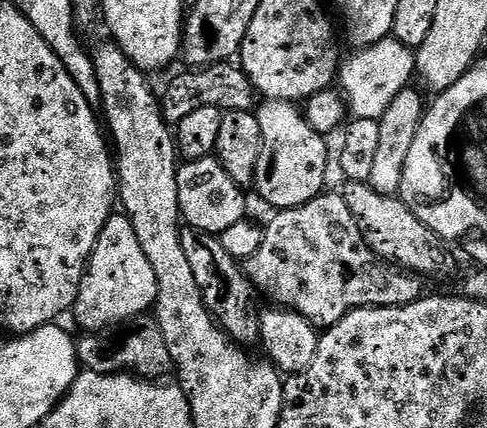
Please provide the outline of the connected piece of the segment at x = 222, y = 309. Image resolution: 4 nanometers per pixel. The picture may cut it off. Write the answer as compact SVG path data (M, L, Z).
M182 226L181 244L183 253L187 253L187 261L201 290L205 307L212 313L218 327L226 331L235 343L256 344L261 337L261 316L259 308L257 309L258 296L255 294L253 284L245 276L242 264L223 249L221 240L216 234L200 231L199 228Z

